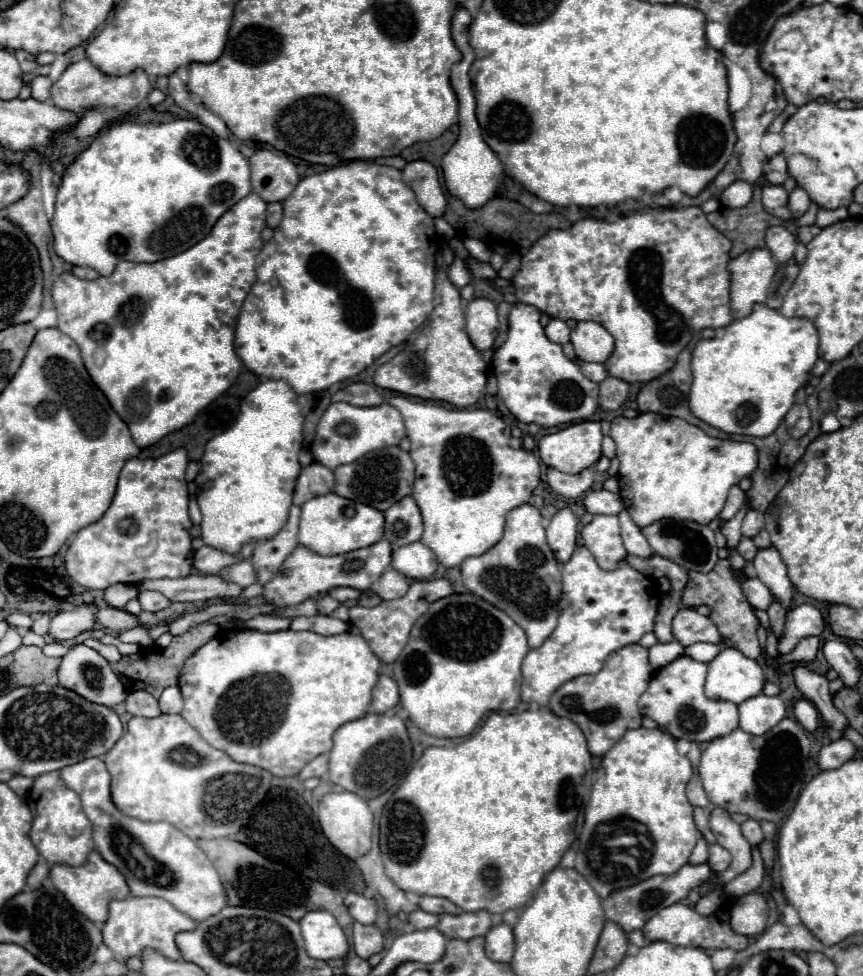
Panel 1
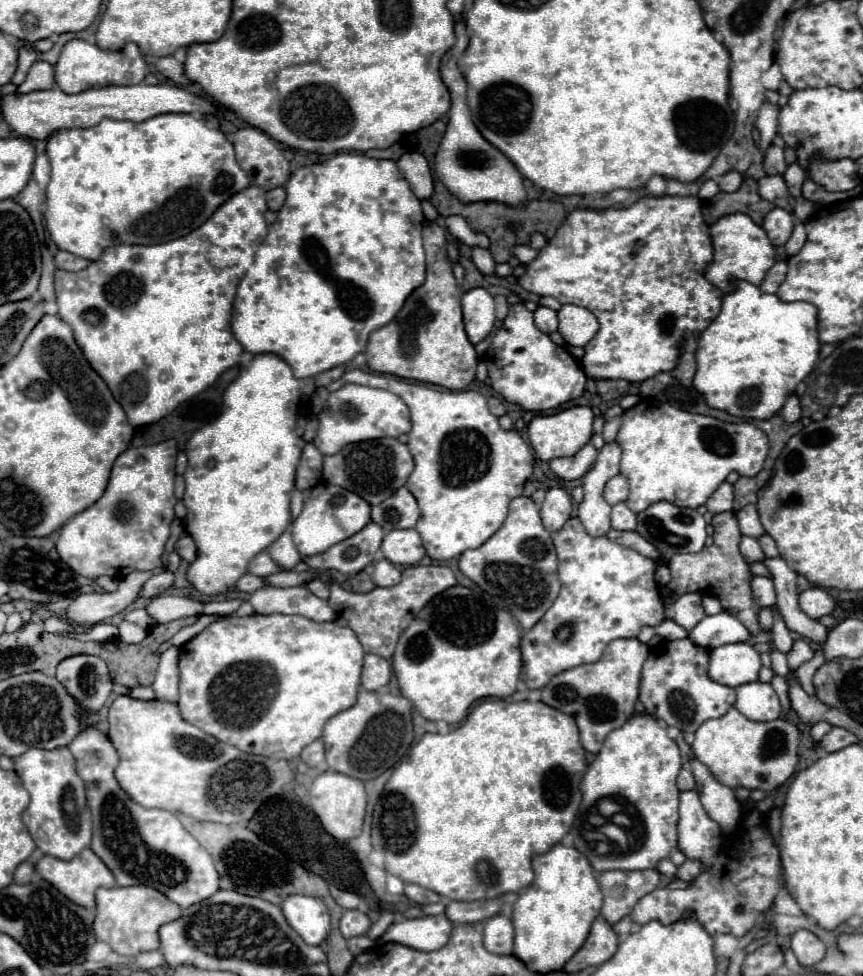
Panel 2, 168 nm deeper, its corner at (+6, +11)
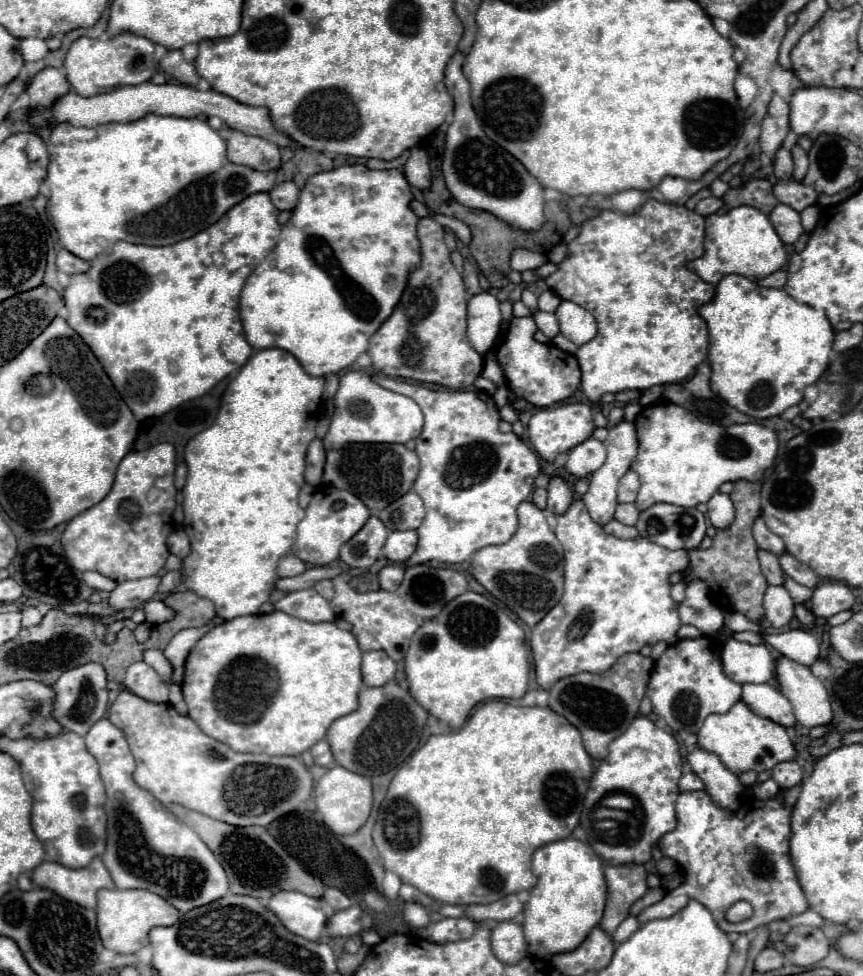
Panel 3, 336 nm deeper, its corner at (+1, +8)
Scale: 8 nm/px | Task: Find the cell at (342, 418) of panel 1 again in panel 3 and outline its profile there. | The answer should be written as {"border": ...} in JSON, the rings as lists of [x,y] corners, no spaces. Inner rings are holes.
{"border":[[[350,370],[340,376],[340,386],[334,396],[334,416],[330,430],[324,436],[324,448],[342,448],[350,442],[368,442],[368,444],[406,444],[420,436],[424,416],[420,406],[402,394],[382,388],[372,380],[372,374],[366,370]]]}

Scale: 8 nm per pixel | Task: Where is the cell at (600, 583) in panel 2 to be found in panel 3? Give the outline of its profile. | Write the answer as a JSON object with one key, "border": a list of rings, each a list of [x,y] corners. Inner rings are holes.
{"border":[[[578,498],[570,504],[570,508],[556,516],[556,538],[560,540],[566,556],[564,566],[564,596],[562,600],[532,628],[530,646],[534,654],[534,666],[536,666],[536,682],[550,690],[560,678],[580,674],[580,672],[592,672],[592,674],[604,674],[622,654],[628,652],[640,652],[642,646],[656,642],[674,644],[678,642],[678,628],[682,626],[678,618],[678,604],[670,598],[670,576],[674,572],[686,570],[690,558],[686,550],[668,550],[662,548],[644,536],[636,536],[630,540],[616,538],[612,534],[606,534],[600,524],[596,524],[584,502]]]}

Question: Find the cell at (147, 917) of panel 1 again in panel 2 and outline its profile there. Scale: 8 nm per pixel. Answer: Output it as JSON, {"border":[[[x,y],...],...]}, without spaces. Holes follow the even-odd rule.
{"border":[[[135,885],[135,887],[111,887],[97,889],[97,917],[93,923],[95,937],[111,945],[111,949],[119,955],[135,957],[143,951],[159,949],[159,927],[175,921],[183,915],[183,909],[169,901],[163,893],[153,887]]]}

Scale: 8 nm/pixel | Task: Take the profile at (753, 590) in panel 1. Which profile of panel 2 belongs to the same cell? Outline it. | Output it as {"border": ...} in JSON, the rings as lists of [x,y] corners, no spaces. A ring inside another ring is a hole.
{"border":[[[755,575],[755,577],[751,579],[751,591],[753,591],[755,601],[757,601],[761,607],[771,607],[771,605],[775,605],[775,589],[773,589],[773,581],[771,581],[769,577]]]}

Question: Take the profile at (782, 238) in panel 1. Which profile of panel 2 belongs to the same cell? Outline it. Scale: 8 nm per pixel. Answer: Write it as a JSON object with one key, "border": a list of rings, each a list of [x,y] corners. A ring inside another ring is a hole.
{"border":[[[779,207],[769,211],[763,219],[763,229],[773,245],[785,245],[787,239],[791,237],[793,225],[795,225],[793,215],[787,213],[785,209],[779,209]]]}

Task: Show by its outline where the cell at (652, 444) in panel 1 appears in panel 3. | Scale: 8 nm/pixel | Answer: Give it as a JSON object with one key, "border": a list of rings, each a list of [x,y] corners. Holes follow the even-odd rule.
{"border":[[[666,402],[664,406],[646,406],[636,418],[636,430],[640,448],[632,470],[640,476],[640,490],[636,498],[638,510],[646,510],[656,502],[678,504],[684,508],[708,502],[724,482],[760,480],[762,474],[772,466],[778,452],[774,430],[762,424],[752,422],[722,428],[718,424],[700,422],[694,414],[672,402]],[[732,446],[738,448],[732,450]]]}

